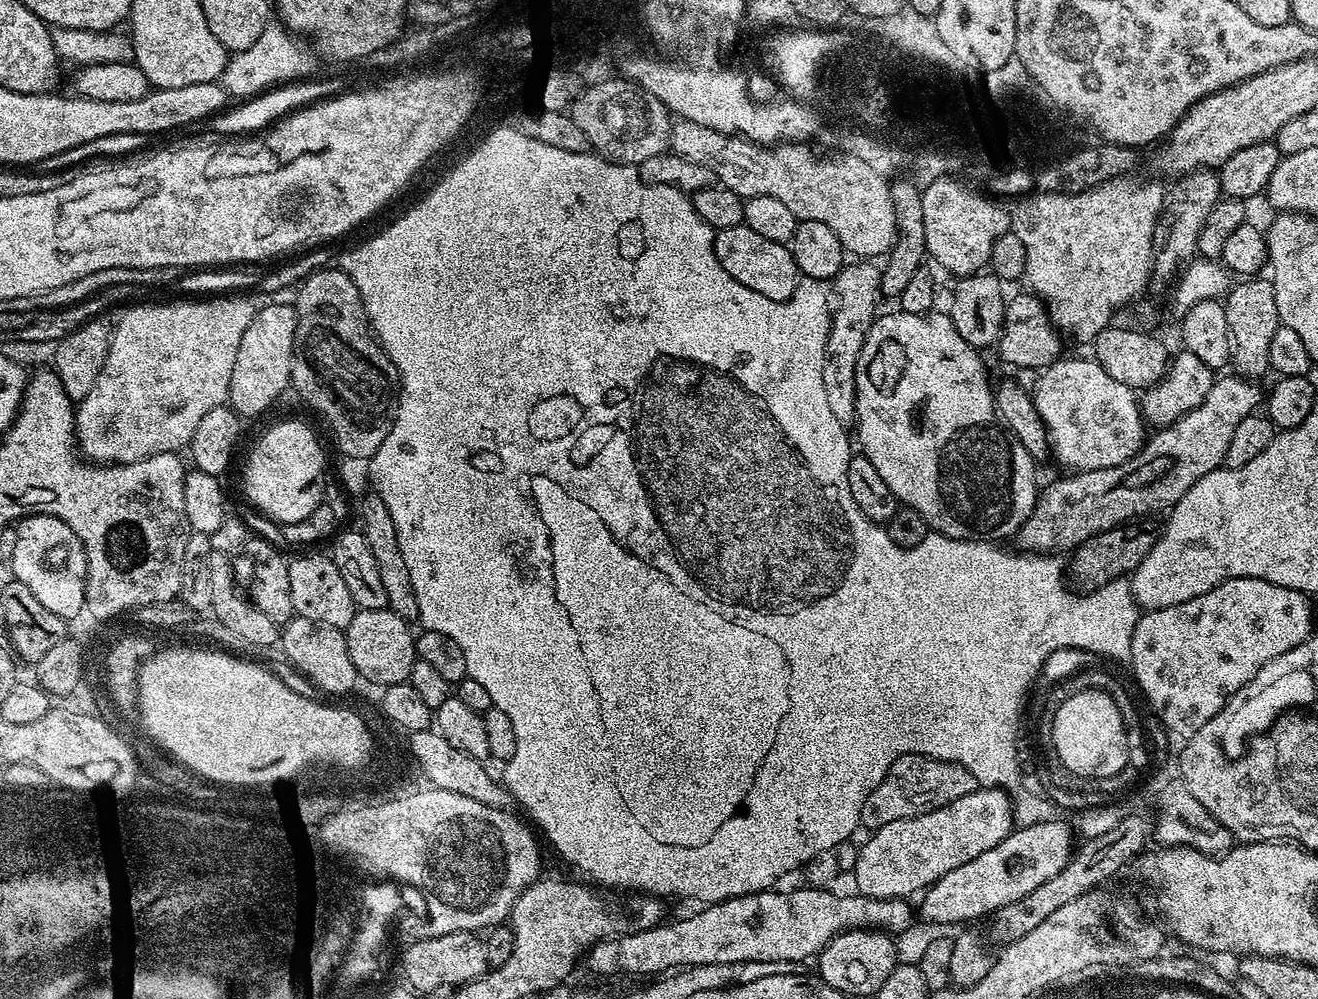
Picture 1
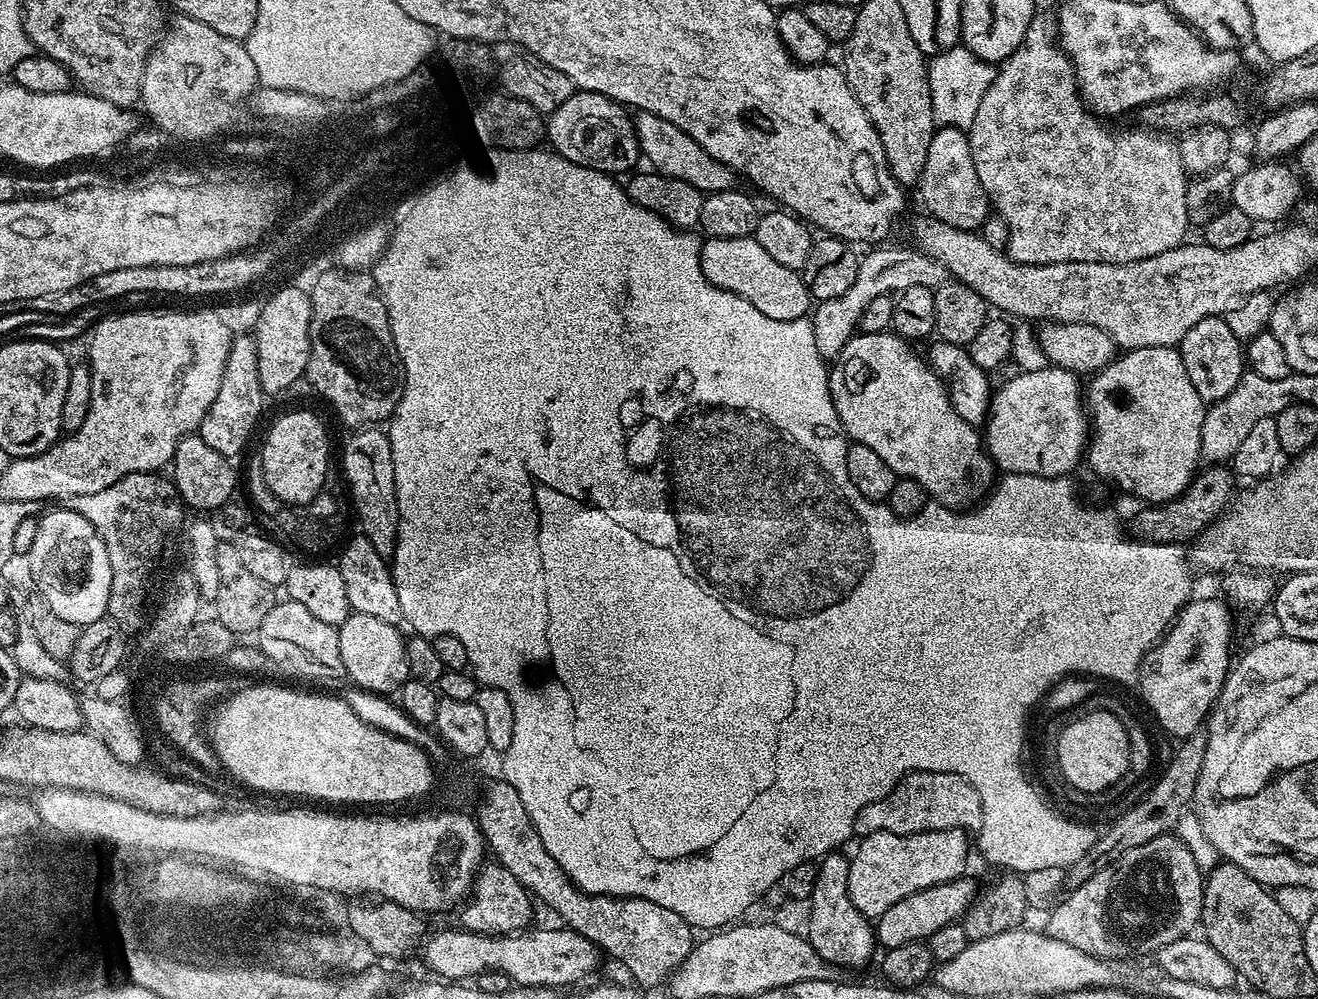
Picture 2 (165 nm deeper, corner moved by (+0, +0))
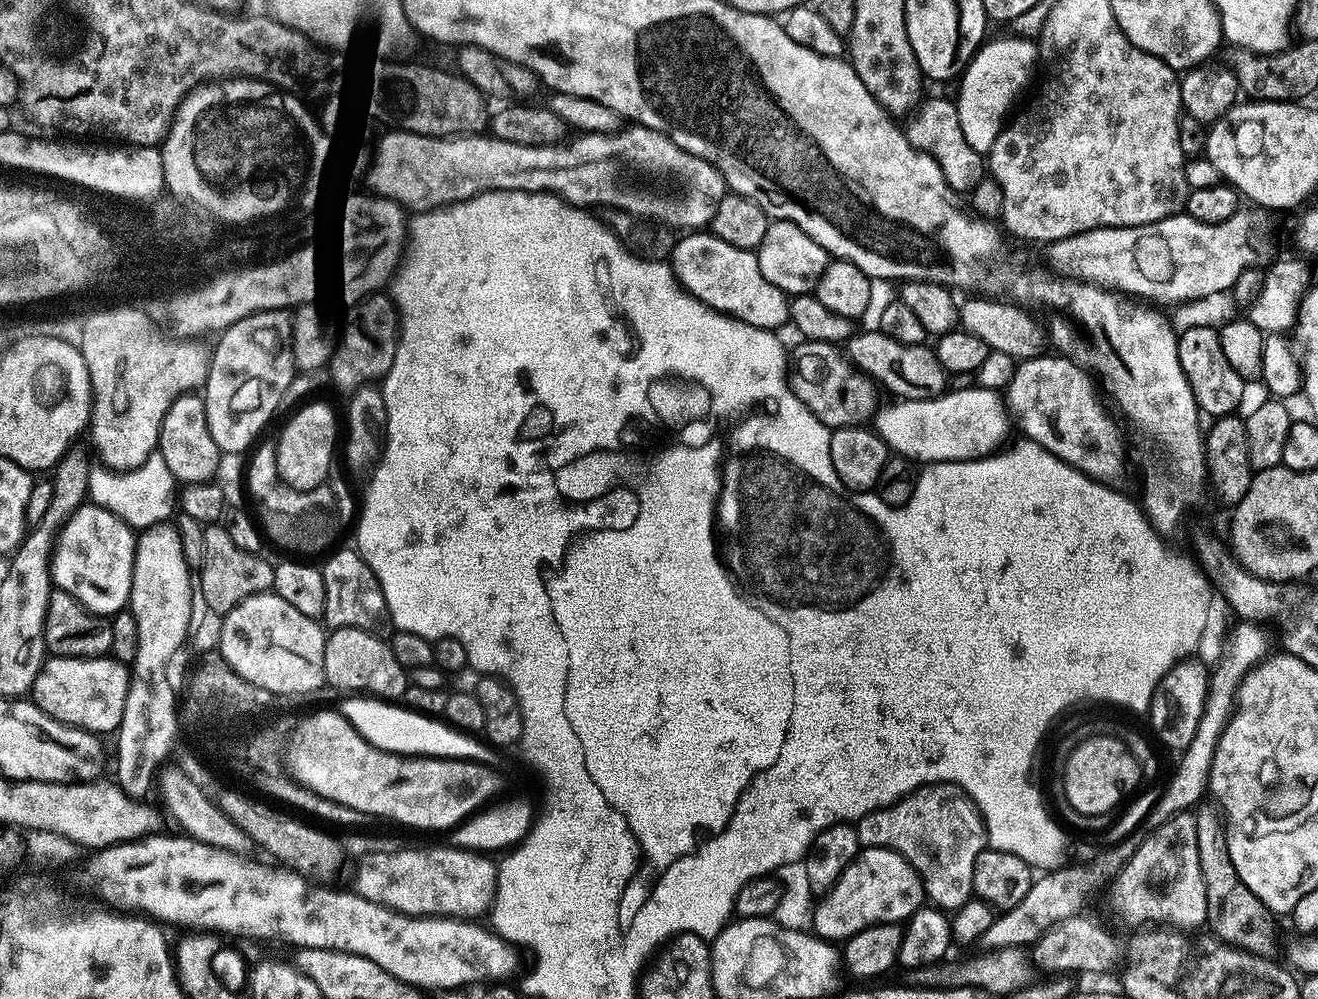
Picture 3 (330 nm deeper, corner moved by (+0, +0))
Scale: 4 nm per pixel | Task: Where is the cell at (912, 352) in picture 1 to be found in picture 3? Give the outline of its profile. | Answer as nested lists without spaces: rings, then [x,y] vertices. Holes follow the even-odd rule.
[[[804,340],[796,349],[791,349],[790,383],[796,397],[831,429],[867,425],[878,412],[876,381],[861,372],[835,344]]]

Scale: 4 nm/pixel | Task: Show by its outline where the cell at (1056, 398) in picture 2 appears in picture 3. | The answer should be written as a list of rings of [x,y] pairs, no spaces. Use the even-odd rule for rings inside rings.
[[[951,389],[929,400],[897,399],[892,403],[896,404],[876,414],[874,430],[895,455],[914,461],[982,460],[999,453],[1008,431],[1014,428],[1005,397],[994,389]]]

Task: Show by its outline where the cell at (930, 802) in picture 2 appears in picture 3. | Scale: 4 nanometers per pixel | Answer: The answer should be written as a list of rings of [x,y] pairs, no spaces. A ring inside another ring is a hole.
[[[924,784],[896,803],[866,814],[855,821],[854,827],[859,843],[864,848],[889,848],[902,853],[920,873],[924,881],[925,897],[935,907],[941,910],[957,910],[973,899],[975,863],[978,862],[978,854],[986,851],[986,833],[984,819],[976,804],[957,784]]]

